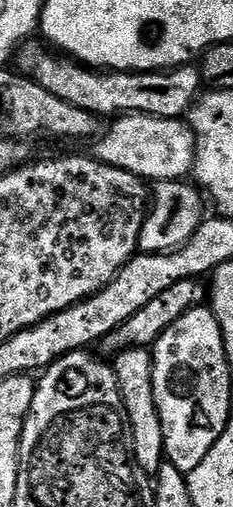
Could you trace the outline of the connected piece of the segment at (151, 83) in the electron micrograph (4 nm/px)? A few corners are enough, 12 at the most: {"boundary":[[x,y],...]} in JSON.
{"boundary":[[30,39],[17,68],[56,99],[113,119],[185,118],[197,64],[91,69]]}

